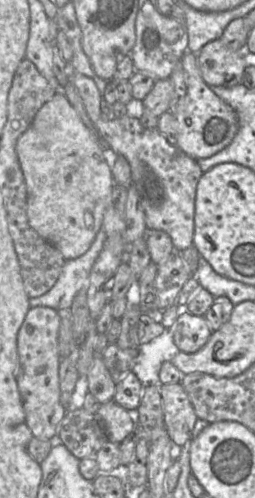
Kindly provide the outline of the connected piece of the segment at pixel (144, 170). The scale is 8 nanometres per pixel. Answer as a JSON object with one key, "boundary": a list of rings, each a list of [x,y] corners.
{"boundary":[[[71,66],[69,81],[76,87],[86,113],[100,138],[114,153],[123,156],[131,169],[132,183],[141,196],[147,229],[166,232],[176,251],[193,245],[197,183],[203,172],[197,160],[171,145],[157,129],[147,129],[134,117],[113,118],[100,112],[100,94],[92,79]]]}

